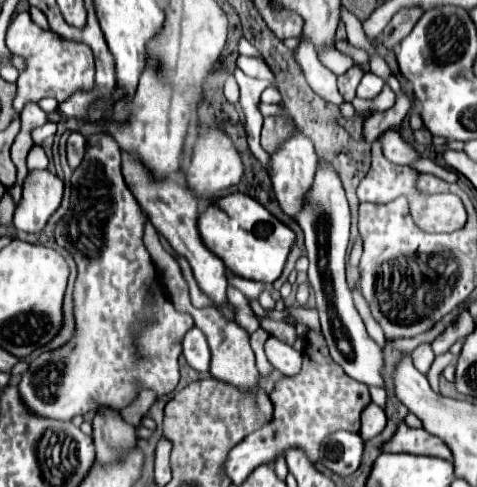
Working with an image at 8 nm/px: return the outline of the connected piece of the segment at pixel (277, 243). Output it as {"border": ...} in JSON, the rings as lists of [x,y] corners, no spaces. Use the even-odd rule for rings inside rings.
{"border":[[[229,193],[219,197],[201,213],[197,219],[197,229],[201,229],[201,239],[205,239],[205,245],[221,257],[231,273],[261,283],[273,283],[281,275],[289,249],[295,241],[295,233],[289,227],[285,227],[259,201],[245,193]]]}

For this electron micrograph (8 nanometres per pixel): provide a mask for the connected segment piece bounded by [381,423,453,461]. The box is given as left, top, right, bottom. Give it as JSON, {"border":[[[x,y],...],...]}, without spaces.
{"border":[[[405,423],[397,425],[395,435],[383,443],[383,453],[413,453],[413,455],[429,455],[451,461],[449,447],[435,435],[427,433],[425,429],[411,429]]]}

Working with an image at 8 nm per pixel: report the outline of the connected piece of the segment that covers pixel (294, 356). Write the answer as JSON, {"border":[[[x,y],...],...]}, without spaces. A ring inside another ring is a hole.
{"border":[[[269,337],[265,343],[265,353],[269,363],[279,369],[283,375],[295,375],[301,369],[301,353],[297,353],[291,345]]]}

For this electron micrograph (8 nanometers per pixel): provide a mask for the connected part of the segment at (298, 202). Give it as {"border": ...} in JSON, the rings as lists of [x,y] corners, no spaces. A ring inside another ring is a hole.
{"border":[[[297,131],[297,135],[293,139],[289,139],[277,153],[271,155],[271,161],[273,161],[271,163],[271,181],[273,181],[277,201],[285,215],[289,215],[291,219],[297,219],[297,215],[301,213],[301,209],[305,205],[305,199],[313,185],[315,169],[317,169],[317,155],[315,155],[313,143],[305,137],[301,137],[301,133]]]}

